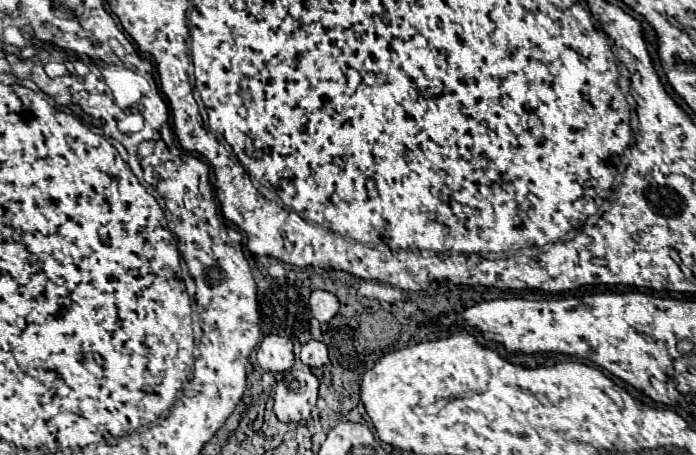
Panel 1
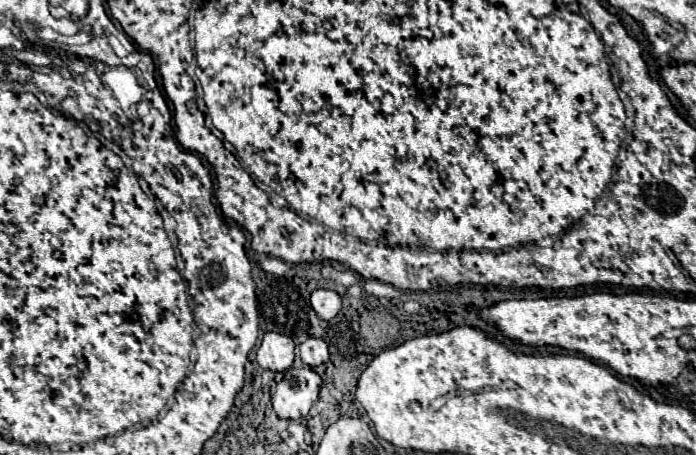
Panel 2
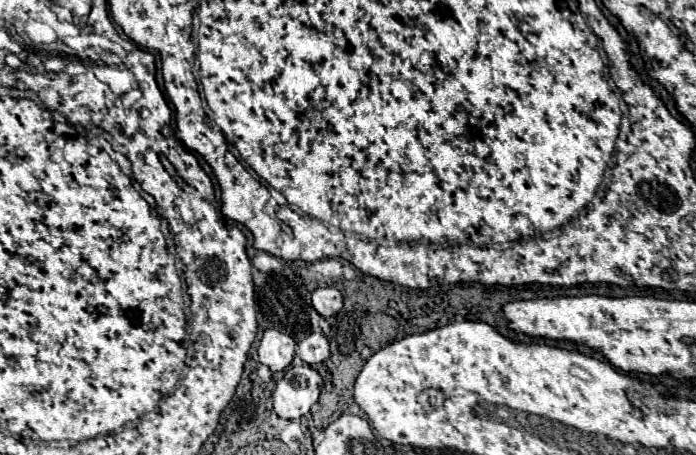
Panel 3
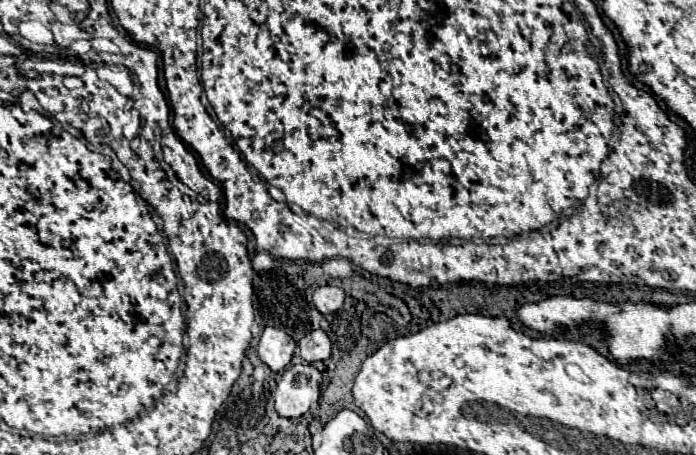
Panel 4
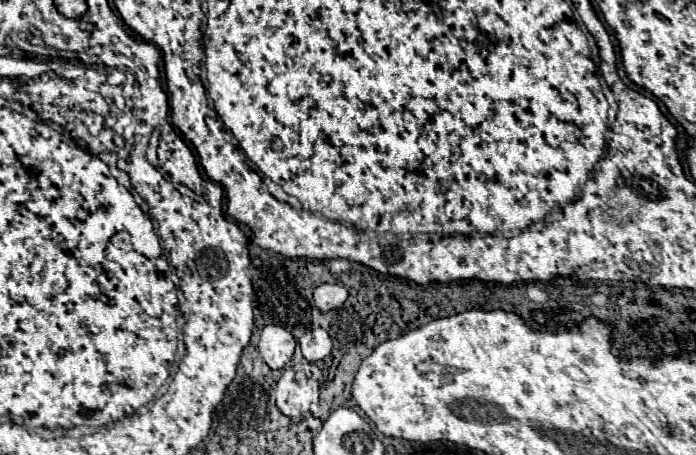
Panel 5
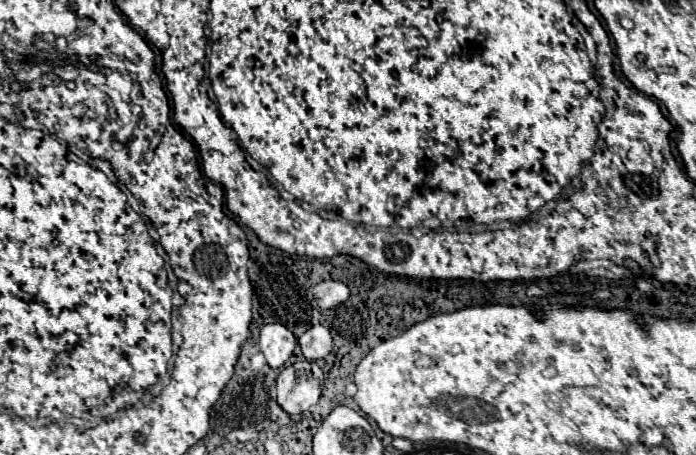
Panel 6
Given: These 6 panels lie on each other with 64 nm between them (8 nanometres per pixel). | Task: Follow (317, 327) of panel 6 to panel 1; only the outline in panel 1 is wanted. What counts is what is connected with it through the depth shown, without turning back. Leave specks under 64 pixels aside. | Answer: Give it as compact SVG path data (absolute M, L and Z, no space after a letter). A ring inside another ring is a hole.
M310 340L302 346L302 352L300 352L300 358L306 366L310 368L318 368L318 366L324 366L328 362L328 350L326 350L326 344L324 342L318 342L318 340Z

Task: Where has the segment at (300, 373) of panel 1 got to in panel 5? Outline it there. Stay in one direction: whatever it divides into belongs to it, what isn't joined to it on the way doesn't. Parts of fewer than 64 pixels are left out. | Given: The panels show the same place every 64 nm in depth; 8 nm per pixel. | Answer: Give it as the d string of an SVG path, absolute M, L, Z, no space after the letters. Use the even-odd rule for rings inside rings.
M300 362L284 368L276 384L276 406L282 414L296 418L308 412L310 404L318 402L320 382L318 372L310 362Z

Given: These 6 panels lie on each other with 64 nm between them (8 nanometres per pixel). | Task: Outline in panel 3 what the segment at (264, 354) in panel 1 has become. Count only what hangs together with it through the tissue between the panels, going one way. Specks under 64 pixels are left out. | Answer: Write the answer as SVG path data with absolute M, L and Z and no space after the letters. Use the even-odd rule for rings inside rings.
M266 330L258 346L258 358L272 372L280 372L290 366L294 358L294 348L296 348L296 342L290 336L278 330Z

